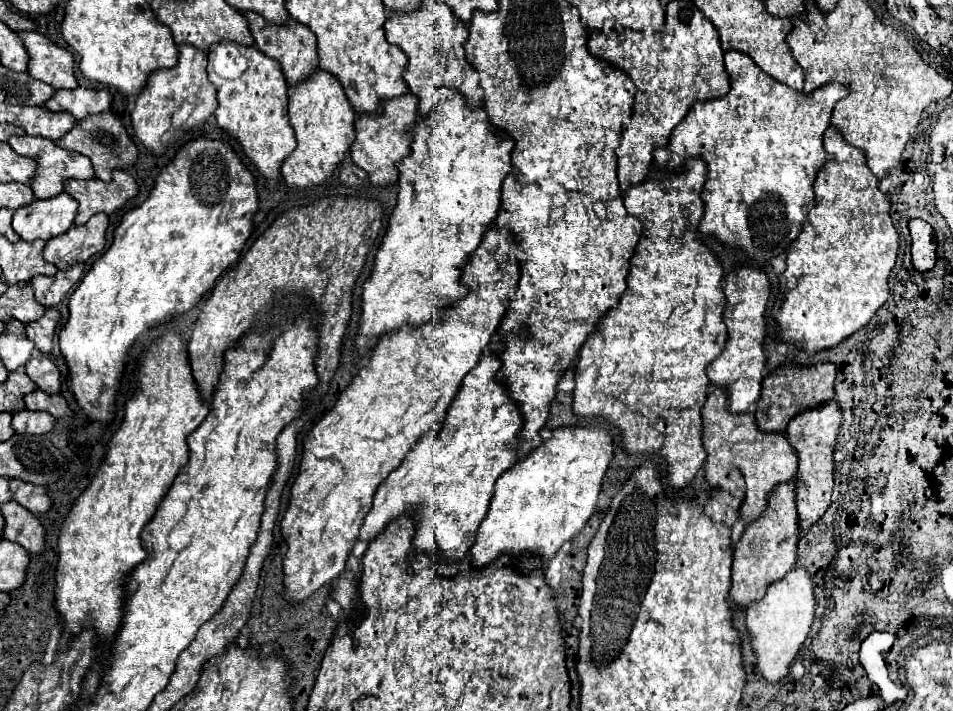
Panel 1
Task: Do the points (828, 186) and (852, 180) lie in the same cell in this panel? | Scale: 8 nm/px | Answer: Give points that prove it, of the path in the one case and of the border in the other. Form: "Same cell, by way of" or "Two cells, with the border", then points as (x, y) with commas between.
Same cell, by way of (841, 188)

